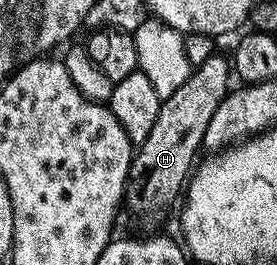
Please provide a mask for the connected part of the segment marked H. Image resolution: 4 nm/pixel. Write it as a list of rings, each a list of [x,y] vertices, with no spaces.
[[[221,55],[209,57],[204,63],[193,66],[190,77],[163,100],[156,123],[152,123],[152,131],[148,131],[148,139],[134,149],[134,157],[130,160],[125,208],[134,213],[158,213],[183,196],[199,156],[197,153],[202,149],[204,131],[208,131],[216,107],[220,107],[228,92],[226,80],[229,77],[232,77],[231,62]]]

